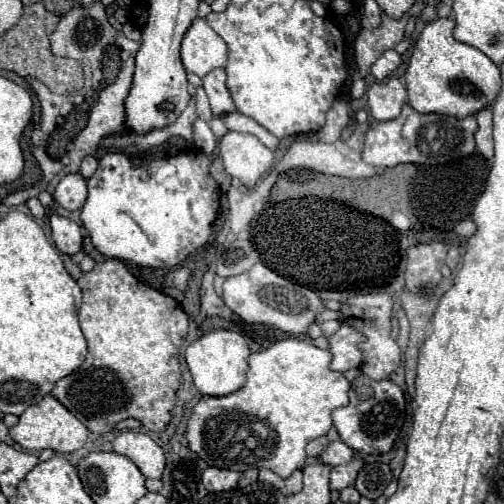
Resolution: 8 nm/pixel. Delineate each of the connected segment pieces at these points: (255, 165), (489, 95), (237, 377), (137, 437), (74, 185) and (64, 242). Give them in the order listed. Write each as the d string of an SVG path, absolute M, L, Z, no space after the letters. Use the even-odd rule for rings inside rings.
M229 131L219 141L219 155L225 171L231 177L241 179L245 187L253 187L255 181L273 165L275 155L255 135Z
M435 19L425 25L409 59L405 85L409 105L419 113L443 113L463 119L491 105L501 89L499 67L479 49L453 39L455 21Z
M225 329L209 331L185 349L185 361L193 375L193 383L197 391L205 397L223 397L241 389L245 385L245 373L249 369L247 365L249 355L251 353L249 353L249 345L245 337L235 331L225 331Z
M123 431L113 439L113 451L129 457L149 479L159 479L165 469L163 449L141 431Z
M79 173L65 175L53 191L55 203L65 207L67 211L77 211L85 205L87 199L87 181Z
M53 213L49 217L49 223L51 223L51 237L53 237L59 251L63 251L67 255L75 255L77 251L81 251L83 235L81 235L81 229L75 221Z

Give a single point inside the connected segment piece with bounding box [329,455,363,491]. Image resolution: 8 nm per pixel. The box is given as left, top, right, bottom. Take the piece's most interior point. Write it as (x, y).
(342, 476)

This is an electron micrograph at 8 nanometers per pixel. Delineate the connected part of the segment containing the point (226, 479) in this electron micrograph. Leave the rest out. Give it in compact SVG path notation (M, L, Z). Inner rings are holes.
M207 467L203 471L203 485L207 491L211 493L219 493L219 491L229 491L235 489L239 479L243 473L239 471L229 471L229 469L217 469L217 467Z

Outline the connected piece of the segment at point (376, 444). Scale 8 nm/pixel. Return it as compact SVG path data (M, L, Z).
M359 375L351 383L349 399L351 401L347 407L339 407L333 411L333 423L341 439L357 453L371 453L371 455L387 453L393 447L405 423L405 395L401 387L389 379L375 381L369 379L367 375Z

